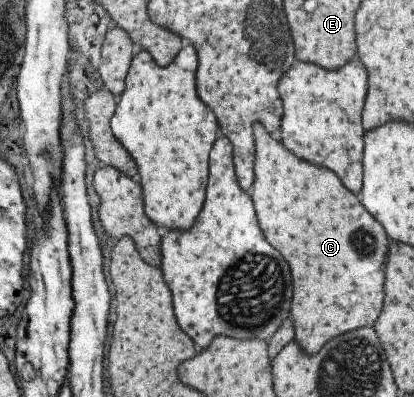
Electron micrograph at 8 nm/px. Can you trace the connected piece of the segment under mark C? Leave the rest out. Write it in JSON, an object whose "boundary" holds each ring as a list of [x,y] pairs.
{"boundary":[[[259,122],[251,128],[254,178],[250,198],[257,224],[291,270],[295,340],[307,354],[317,354],[335,334],[369,326],[379,316],[387,236],[333,172],[297,160]]]}

